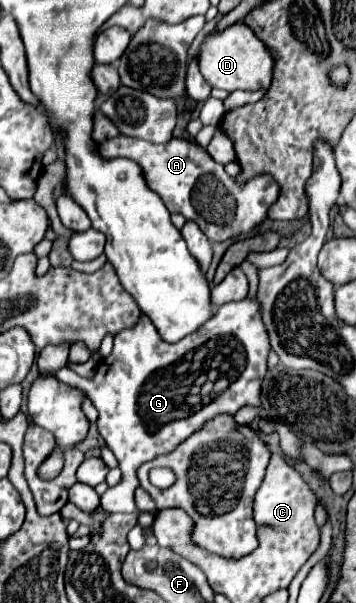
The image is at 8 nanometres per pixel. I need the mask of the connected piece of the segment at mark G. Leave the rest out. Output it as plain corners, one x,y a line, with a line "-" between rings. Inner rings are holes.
236,301
216,307
214,315
200,327
196,333
190,333
178,343
166,343
160,333
156,333
156,327
148,319
148,315
140,315
140,321
132,329
122,329
114,337
114,349
112,353
98,363
96,375
92,379
80,379
70,369
60,369
54,373
54,379
64,381
68,385
80,387
86,391
86,395
92,399
94,407
98,409
98,433
106,441
106,447
116,455
122,481
120,485
108,489
100,505
108,513
136,513
136,501
134,501
135,489
139,486
136,469
162,453
170,453
180,441
190,437
194,431
198,431
208,419
220,413
236,413
242,405
254,405
260,407
260,381
266,373
266,357
270,351
268,333
264,329
264,323
260,319
258,301
-
216,383
226,383
228,389
214,389
-
208,385
212,385
212,395
208,393

